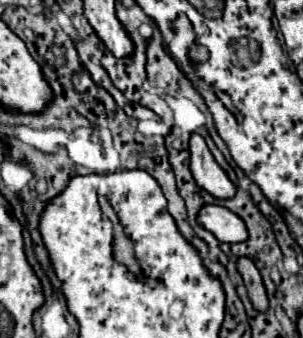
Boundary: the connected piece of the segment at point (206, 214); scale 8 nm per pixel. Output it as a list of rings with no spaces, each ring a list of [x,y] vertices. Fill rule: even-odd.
[[[217,204],[201,206],[197,212],[197,224],[201,224],[221,242],[241,242],[247,236],[241,218]]]

